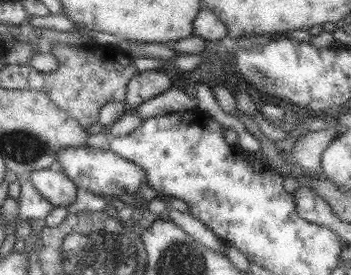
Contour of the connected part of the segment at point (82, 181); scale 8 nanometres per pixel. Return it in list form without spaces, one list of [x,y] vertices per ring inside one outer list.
[[[66,147],[56,153],[56,160],[60,169],[70,179],[77,188],[85,188],[95,195],[123,195],[133,194],[137,196],[137,189],[141,183],[145,183],[142,169],[115,155],[111,150],[99,150],[83,147]]]

